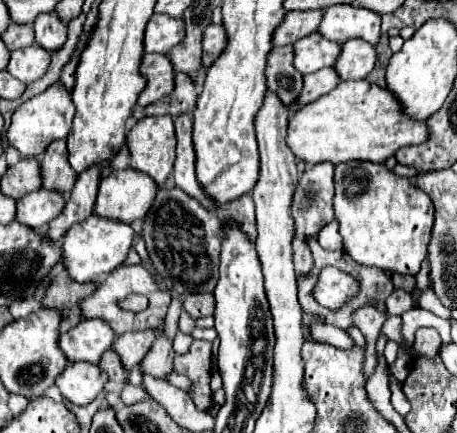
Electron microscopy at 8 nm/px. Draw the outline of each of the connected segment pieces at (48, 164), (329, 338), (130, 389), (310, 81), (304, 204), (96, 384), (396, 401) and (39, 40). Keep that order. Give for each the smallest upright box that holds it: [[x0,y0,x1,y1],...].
[[40,140,76,192],[308,322,354,348],[120,382,146,404],[286,68,340,114],[292,162,334,272],[56,362,106,406],[390,376,410,416],[34,12,66,52]]

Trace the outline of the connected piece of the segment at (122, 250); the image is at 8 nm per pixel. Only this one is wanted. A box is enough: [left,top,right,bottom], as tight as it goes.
[62,218,134,282]

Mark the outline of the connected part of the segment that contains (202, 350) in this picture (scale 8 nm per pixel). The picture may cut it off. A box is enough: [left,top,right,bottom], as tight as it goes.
[174,340,212,410]

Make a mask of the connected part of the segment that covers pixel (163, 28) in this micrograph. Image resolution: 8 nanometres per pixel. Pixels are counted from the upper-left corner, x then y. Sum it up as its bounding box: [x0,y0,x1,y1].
[144,14,182,54]

